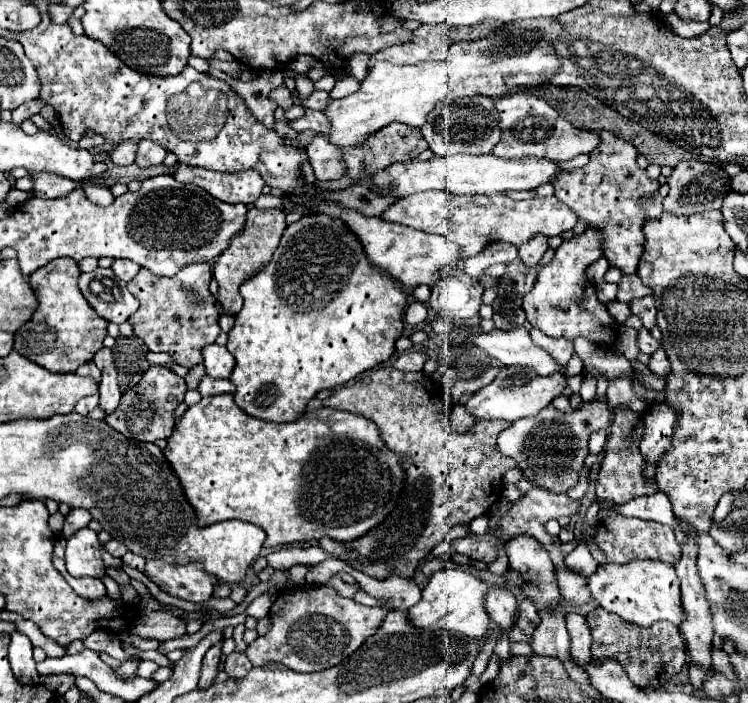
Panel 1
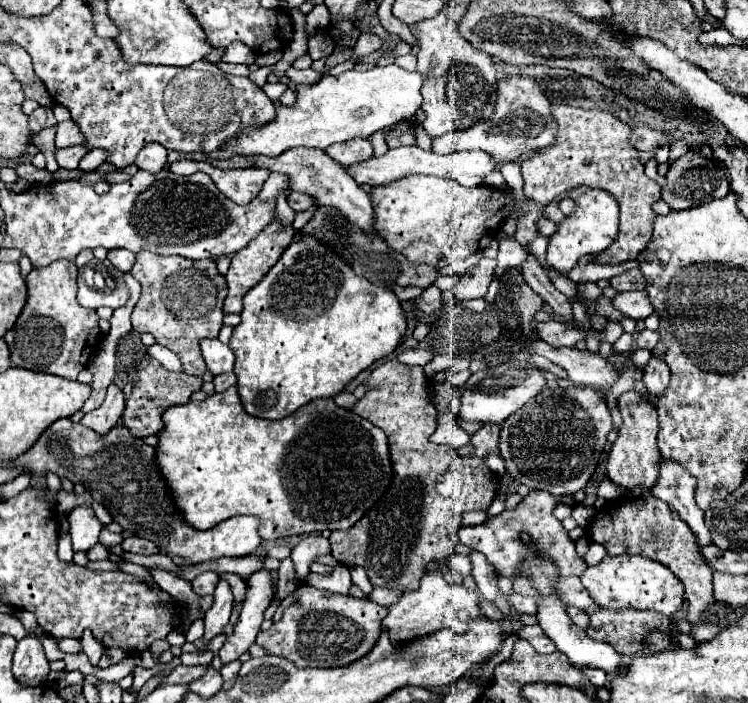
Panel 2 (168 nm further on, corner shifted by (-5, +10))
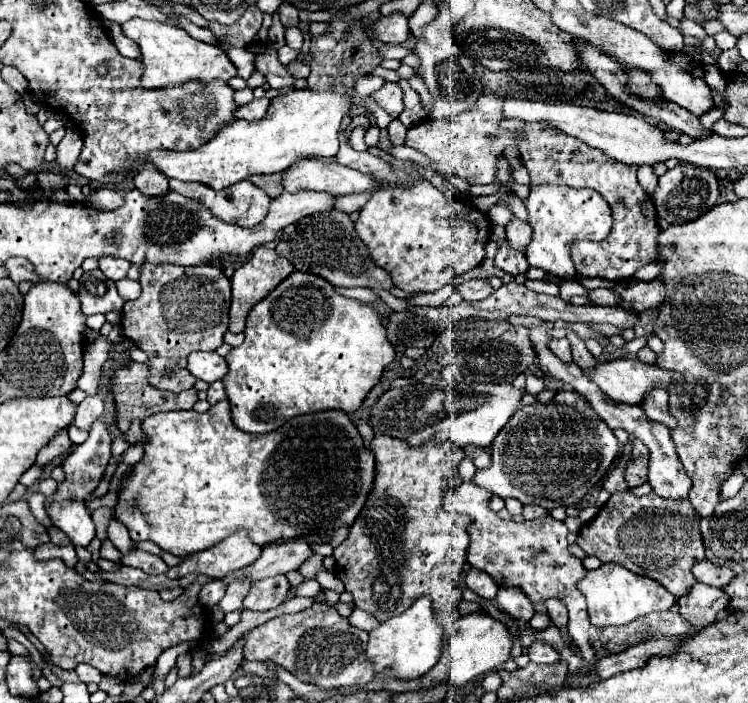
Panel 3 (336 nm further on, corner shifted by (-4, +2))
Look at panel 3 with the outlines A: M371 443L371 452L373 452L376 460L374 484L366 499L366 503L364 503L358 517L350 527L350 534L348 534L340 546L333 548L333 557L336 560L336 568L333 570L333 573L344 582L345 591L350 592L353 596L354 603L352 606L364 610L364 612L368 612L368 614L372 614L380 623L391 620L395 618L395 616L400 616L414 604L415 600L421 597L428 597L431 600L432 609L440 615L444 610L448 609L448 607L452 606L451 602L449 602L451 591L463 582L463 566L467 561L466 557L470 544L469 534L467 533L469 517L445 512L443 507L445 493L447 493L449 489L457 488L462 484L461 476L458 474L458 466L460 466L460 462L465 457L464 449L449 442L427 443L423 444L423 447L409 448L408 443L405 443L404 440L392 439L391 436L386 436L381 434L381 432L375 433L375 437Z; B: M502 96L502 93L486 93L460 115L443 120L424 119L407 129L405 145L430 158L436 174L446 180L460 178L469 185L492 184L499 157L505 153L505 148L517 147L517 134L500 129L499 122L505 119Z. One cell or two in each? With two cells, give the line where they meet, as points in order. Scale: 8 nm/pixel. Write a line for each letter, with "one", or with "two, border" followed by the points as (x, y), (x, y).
A: one
B: one

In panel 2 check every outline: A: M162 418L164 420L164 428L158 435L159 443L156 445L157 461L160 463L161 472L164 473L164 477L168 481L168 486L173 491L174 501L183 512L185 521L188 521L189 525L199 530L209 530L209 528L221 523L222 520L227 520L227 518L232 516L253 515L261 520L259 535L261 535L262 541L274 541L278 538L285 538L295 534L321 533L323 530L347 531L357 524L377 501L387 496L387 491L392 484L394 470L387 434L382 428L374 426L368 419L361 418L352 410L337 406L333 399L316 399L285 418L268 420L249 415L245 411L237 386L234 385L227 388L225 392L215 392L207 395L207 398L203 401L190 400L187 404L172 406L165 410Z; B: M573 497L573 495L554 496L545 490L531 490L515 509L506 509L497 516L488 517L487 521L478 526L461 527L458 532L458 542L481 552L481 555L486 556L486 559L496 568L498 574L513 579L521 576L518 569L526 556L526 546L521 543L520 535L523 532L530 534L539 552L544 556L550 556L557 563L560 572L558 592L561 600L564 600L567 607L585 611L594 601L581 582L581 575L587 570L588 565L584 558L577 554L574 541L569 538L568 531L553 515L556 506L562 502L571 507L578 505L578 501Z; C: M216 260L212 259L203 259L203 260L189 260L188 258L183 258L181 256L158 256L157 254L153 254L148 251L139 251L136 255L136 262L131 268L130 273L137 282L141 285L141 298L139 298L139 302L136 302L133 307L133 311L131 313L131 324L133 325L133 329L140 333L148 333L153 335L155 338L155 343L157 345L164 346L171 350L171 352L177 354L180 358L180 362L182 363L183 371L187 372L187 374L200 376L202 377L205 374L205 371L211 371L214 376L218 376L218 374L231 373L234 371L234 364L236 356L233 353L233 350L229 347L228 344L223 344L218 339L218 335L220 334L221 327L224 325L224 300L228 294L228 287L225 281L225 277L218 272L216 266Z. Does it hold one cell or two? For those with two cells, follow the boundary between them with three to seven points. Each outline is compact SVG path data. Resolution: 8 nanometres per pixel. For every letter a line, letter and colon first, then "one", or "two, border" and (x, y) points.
A: one
B: one
C: two, border (217, 338), (204, 338), (199, 343), (207, 370)

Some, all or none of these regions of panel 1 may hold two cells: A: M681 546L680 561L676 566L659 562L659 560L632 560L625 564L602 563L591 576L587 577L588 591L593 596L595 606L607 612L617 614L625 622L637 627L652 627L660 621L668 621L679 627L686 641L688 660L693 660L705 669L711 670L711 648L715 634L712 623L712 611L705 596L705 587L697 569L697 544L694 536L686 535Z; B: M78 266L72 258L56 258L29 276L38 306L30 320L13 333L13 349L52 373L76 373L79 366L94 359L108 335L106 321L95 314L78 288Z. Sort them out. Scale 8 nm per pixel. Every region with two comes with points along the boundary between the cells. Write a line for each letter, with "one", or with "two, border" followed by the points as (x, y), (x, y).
A: two, border (675, 567), (674, 570), (680, 585), (680, 600), (682, 604), (682, 620), (679, 626)
B: one

